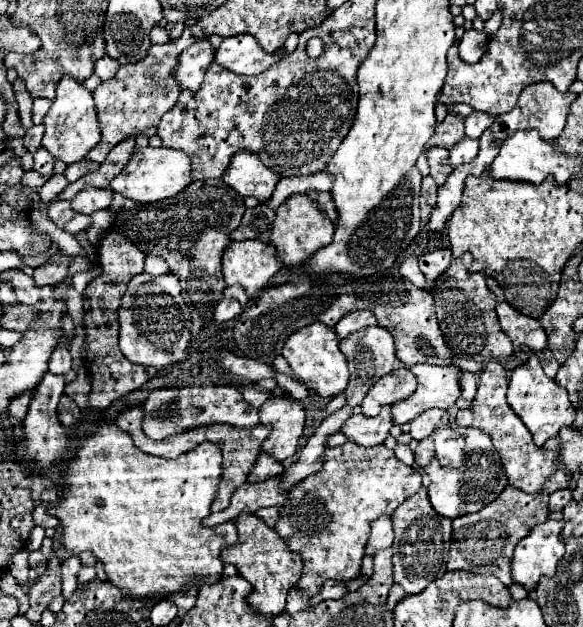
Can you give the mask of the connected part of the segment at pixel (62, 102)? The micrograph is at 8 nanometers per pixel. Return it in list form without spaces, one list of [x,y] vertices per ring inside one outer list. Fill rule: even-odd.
[[[63,77],[57,85],[57,97],[45,115],[45,137],[43,147],[59,161],[71,165],[81,161],[99,141],[101,141],[101,129],[97,119],[97,109],[93,103],[91,91],[87,91],[79,81],[71,77]]]

